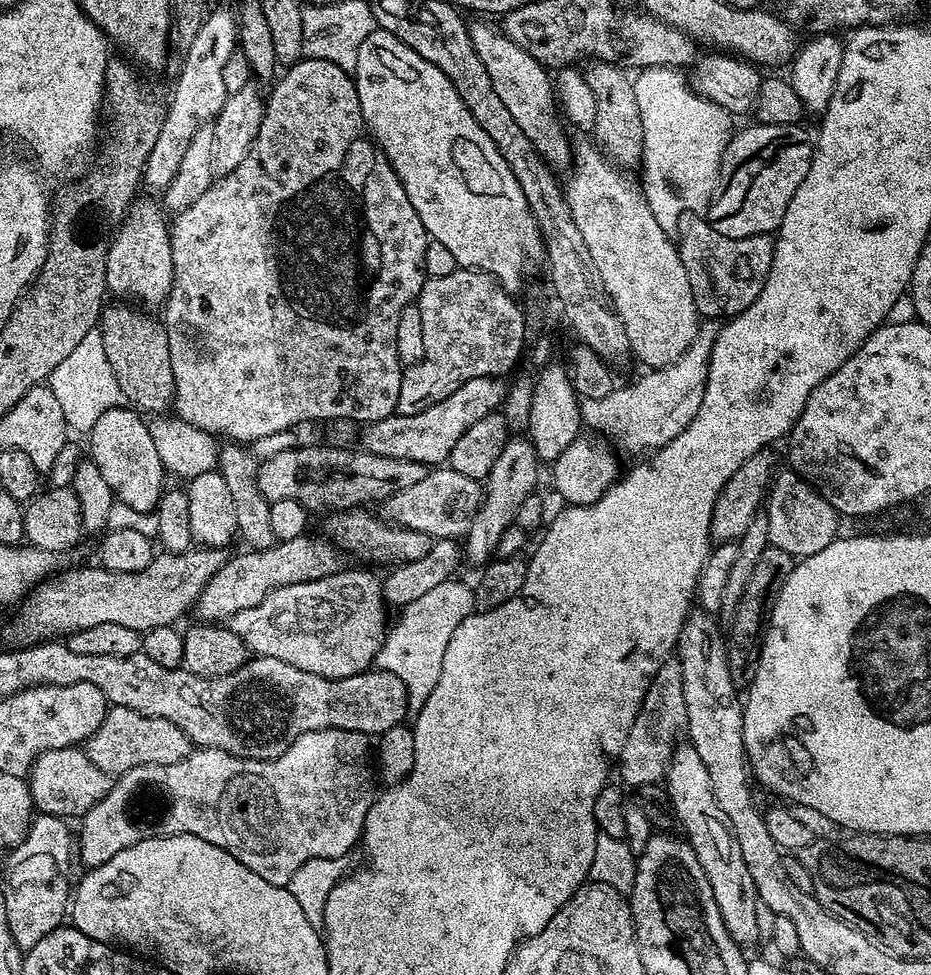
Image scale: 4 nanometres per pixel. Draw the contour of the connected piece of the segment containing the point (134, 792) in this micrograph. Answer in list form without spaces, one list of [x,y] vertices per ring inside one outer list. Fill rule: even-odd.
[[[327,728],[302,734],[273,760],[247,760],[217,748],[200,748],[182,762],[138,766],[119,777],[106,798],[79,821],[78,860],[91,870],[110,862],[118,850],[126,850],[146,838],[194,834],[234,854],[258,878],[266,878],[274,886],[287,886],[302,862],[310,862],[310,858],[339,860],[361,843],[364,819],[374,799],[374,748],[368,744],[369,737],[362,732]]]

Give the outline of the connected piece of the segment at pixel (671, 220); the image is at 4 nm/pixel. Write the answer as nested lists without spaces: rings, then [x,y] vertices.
[[[646,68],[634,83],[644,135],[642,191],[658,226],[675,234],[682,214],[703,213],[711,204],[720,159],[733,135],[734,120],[725,108],[698,96],[681,69]]]

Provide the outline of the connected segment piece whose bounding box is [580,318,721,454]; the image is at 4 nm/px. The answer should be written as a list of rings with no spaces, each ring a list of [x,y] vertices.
[[[705,319],[686,354],[678,357],[673,364],[645,371],[645,376],[637,384],[628,384],[625,388],[613,387],[606,398],[581,399],[583,427],[612,436],[613,442],[624,452],[648,454],[678,438],[678,434],[682,434],[682,430],[694,422],[694,414],[698,414],[702,406],[710,354],[720,329],[721,325],[715,319]]]

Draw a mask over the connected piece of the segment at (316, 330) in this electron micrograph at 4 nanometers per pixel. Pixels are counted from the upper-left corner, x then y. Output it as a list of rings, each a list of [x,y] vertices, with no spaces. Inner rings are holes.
[[[307,58],[297,60],[285,72],[288,73],[284,77],[281,75],[271,85],[271,87],[273,86],[272,93],[267,93],[262,126],[258,130],[258,138],[254,138],[254,146],[250,150],[250,154],[246,154],[246,158],[242,158],[242,162],[238,162],[238,166],[234,166],[234,170],[230,170],[225,176],[213,179],[210,190],[206,190],[206,194],[202,194],[202,198],[198,198],[198,202],[186,206],[186,210],[175,213],[171,217],[168,230],[170,254],[174,256],[174,278],[172,279],[170,294],[162,308],[162,313],[164,312],[162,325],[169,338],[173,390],[175,392],[174,412],[177,417],[180,417],[186,423],[193,424],[194,427],[198,427],[202,431],[211,432],[216,438],[228,436],[224,438],[232,442],[251,442],[270,434],[276,434],[278,431],[295,429],[298,426],[296,424],[304,424],[307,420],[357,420],[357,425],[363,426],[393,415],[398,406],[402,375],[402,363],[400,364],[402,337],[398,334],[398,320],[402,310],[406,310],[406,306],[419,297],[426,279],[424,267],[426,266],[426,250],[430,243],[430,237],[427,230],[422,226],[422,218],[418,218],[418,210],[414,210],[414,206],[410,206],[410,198],[406,198],[406,190],[402,186],[398,174],[394,174],[390,162],[370,139],[364,127],[362,106],[358,102],[355,79],[346,70],[342,70],[342,66],[334,66],[334,62],[309,60]]]

